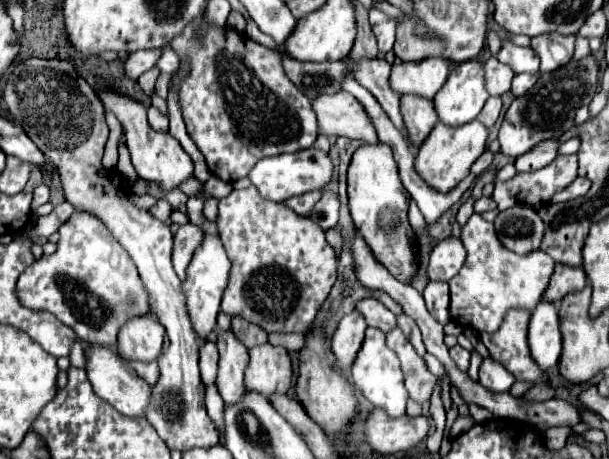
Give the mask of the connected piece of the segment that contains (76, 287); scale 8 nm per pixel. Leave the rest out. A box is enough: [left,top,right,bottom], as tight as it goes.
[16,212,150,344]

